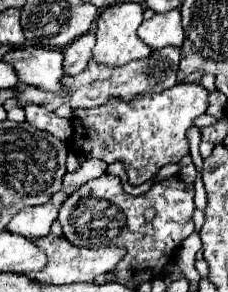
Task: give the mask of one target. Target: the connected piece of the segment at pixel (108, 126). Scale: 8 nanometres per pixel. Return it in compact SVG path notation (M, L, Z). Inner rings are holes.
M178 83L168 91L162 93L144 93L136 95L132 101L122 101L120 97L108 99L108 103L100 107L90 107L90 109L74 109L72 113L72 147L74 151L82 153L86 157L98 157L106 163L112 161L122 161L128 173L128 181L132 185L140 185L148 181L150 177L156 175L156 171L168 163L178 163L184 155L190 153L188 149L188 129L194 125L194 119L206 113L208 109L208 91L198 85L198 83Z

